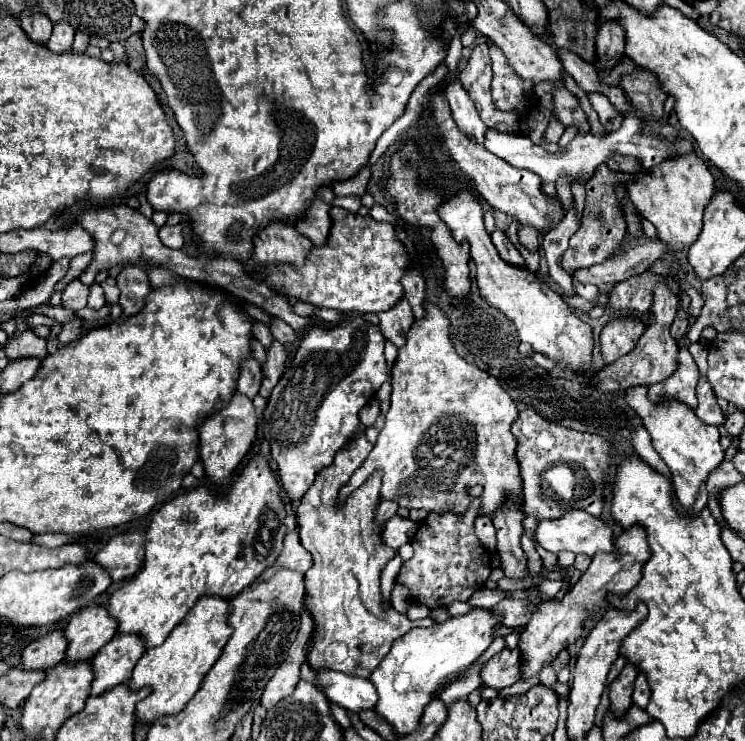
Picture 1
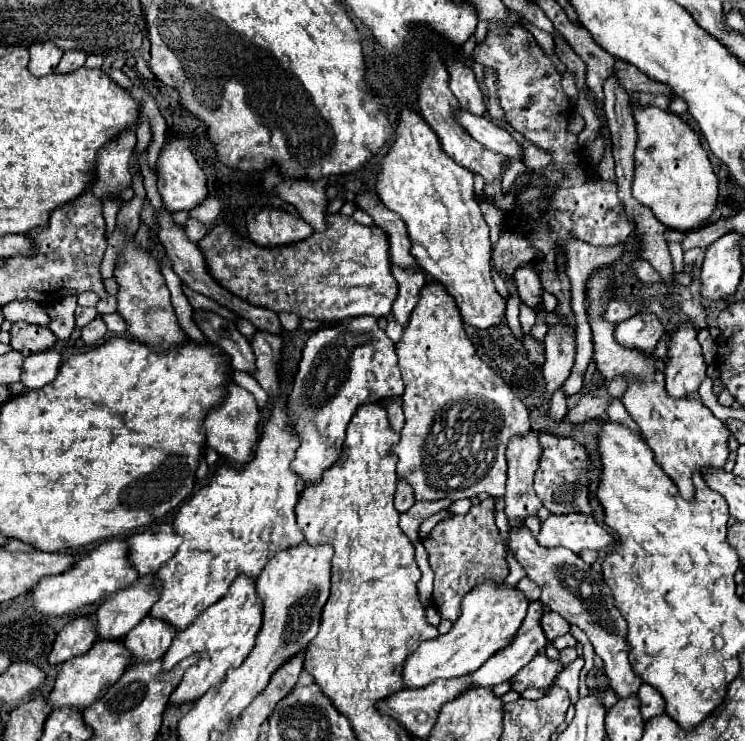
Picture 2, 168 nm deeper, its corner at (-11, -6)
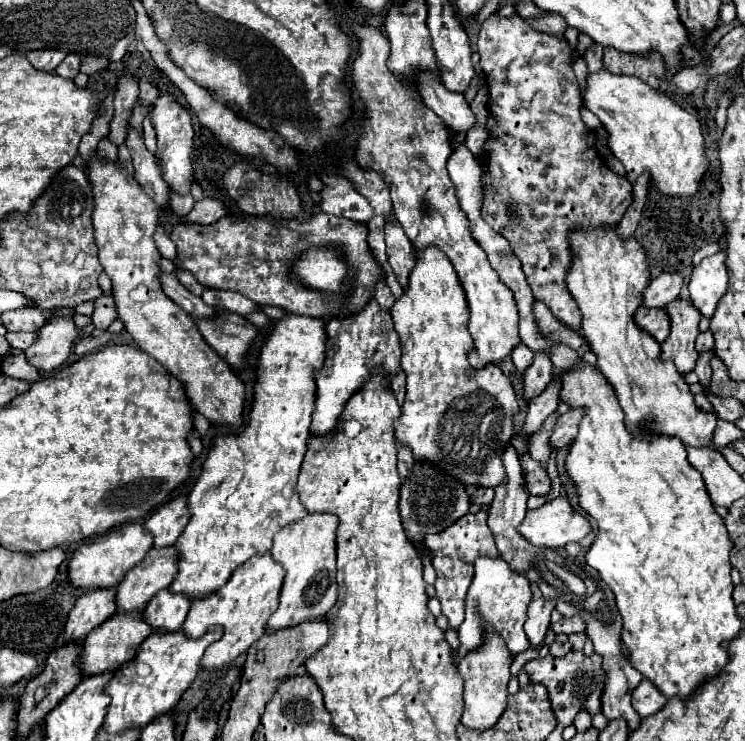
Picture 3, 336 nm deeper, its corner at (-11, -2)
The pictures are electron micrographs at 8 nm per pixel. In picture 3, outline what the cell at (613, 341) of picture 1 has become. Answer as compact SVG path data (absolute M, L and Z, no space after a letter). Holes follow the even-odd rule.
M637 308L635 322L641 330L649 332L657 342L663 342L669 336L669 316L663 308Z

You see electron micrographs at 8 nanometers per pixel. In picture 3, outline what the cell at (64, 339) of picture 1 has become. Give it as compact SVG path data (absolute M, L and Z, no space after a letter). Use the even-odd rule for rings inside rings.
M99 296L95 300L95 312L91 316L93 320L93 326L95 328L101 328L101 330L107 330L107 326L117 318L117 312L115 312L115 302L113 302L113 296Z

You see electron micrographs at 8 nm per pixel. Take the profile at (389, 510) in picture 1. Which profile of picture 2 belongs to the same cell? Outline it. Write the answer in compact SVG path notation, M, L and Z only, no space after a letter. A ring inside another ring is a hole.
M399 478L397 492L395 492L395 508L397 508L397 512L407 512L413 504L415 504L415 494L413 494L411 486L403 478Z

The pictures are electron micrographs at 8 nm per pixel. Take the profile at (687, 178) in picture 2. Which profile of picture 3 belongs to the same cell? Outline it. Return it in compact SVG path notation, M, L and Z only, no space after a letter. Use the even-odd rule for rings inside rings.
M599 70L587 76L585 108L599 116L609 132L609 146L625 166L627 180L635 184L643 172L651 174L657 192L677 198L693 198L709 168L703 132L695 116L677 106L663 92L649 88L635 76L615 76Z

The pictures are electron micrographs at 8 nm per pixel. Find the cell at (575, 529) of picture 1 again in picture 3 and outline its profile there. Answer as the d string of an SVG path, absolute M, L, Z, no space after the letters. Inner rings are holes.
M559 496L537 510L527 510L519 532L535 546L557 548L569 542L581 542L591 532L591 524L569 506L565 496Z

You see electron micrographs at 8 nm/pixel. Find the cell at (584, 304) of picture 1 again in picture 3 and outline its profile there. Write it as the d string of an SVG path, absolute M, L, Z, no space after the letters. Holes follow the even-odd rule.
M661 274L649 282L649 288L643 292L643 306L647 308L665 308L679 296L683 278L681 274Z

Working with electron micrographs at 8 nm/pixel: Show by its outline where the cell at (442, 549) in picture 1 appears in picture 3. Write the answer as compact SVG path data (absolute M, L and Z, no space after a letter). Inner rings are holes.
M481 510L477 514L465 514L459 522L451 524L447 530L439 534L427 534L425 546L431 552L433 566L437 572L435 590L441 602L441 612L449 620L449 626L457 628L463 622L463 600L473 580L473 562L481 556L491 556L491 558L501 556L495 546L495 536L491 534L491 528L487 526L487 512Z

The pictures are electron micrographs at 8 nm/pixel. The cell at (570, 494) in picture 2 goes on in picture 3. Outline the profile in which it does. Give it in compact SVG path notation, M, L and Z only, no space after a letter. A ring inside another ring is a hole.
M523 456L521 466L525 468L527 492L535 496L547 496L551 492L551 480L549 480L547 470L541 466L541 462L537 462L531 456Z

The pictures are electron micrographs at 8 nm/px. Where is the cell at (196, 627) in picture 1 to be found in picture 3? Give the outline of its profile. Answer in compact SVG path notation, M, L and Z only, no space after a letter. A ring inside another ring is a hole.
M255 554L243 566L239 566L239 570L235 570L227 586L223 586L223 590L217 590L215 594L191 604L191 610L183 624L183 632L187 638L201 638L209 626L223 626L225 630L223 638L211 644L203 654L201 670L217 670L223 666L231 666L239 654L245 654L249 646L263 636L267 618L277 610L281 584L283 568L277 562L273 562L271 554Z

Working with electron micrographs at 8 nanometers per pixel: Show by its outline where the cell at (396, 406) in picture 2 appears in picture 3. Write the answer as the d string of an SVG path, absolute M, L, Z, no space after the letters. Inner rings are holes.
M399 370L399 374L395 376L395 380L391 380L391 390L393 390L397 402L401 404L403 398L405 398L405 374L403 374L403 370Z

